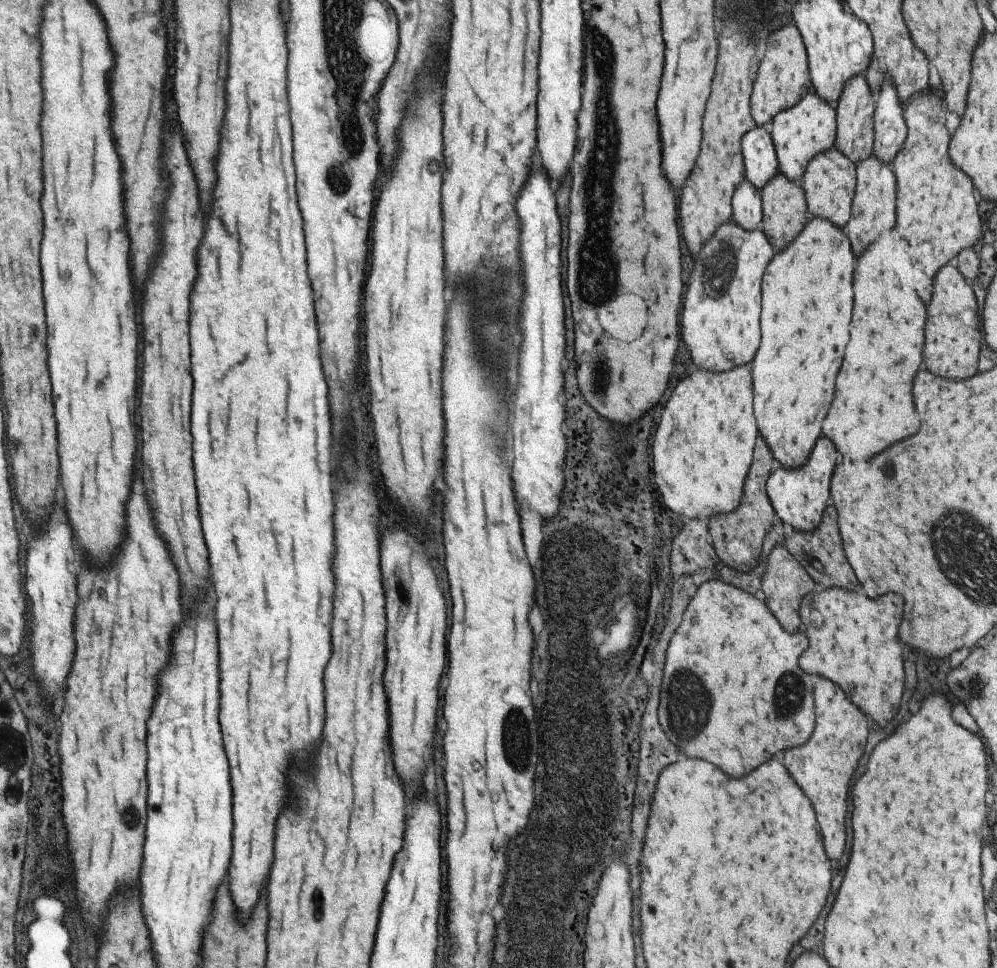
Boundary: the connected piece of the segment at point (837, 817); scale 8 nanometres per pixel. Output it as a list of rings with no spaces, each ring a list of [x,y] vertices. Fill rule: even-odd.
[[[817,678],[817,686],[813,688],[813,698],[815,698],[815,714],[814,728],[811,738],[799,746],[799,748],[791,748],[787,750],[783,756],[783,766],[789,772],[789,776],[793,776],[795,784],[801,788],[801,792],[807,796],[807,800],[813,804],[813,812],[817,816],[819,822],[819,832],[823,838],[823,848],[829,860],[837,860],[843,850],[845,850],[845,828],[843,828],[843,820],[845,820],[845,810],[847,810],[847,788],[849,788],[849,780],[855,772],[855,766],[863,754],[863,746],[865,746],[865,738],[867,738],[867,720],[865,716],[843,696],[843,692],[839,694],[839,688],[827,680]]]

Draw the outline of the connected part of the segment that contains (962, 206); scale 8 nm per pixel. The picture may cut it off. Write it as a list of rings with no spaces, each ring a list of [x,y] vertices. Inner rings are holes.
[[[929,91],[921,92],[903,104],[902,117],[906,126],[905,142],[891,164],[897,180],[895,232],[907,242],[913,276],[917,276],[917,294],[929,304],[933,274],[957,256],[957,252],[973,246],[981,238],[981,228],[973,186],[963,172],[953,168],[947,156],[945,108]]]

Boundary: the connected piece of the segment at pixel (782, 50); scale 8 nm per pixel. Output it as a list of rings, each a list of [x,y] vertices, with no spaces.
[[[785,25],[781,29],[769,34],[766,42],[765,55],[758,64],[756,76],[752,86],[752,93],[750,96],[750,115],[753,117],[754,123],[757,127],[769,127],[770,120],[781,111],[790,109],[801,96],[805,96],[808,90],[811,90],[810,76],[808,71],[808,62],[806,59],[806,50],[802,43],[801,35],[796,29],[796,26]]]

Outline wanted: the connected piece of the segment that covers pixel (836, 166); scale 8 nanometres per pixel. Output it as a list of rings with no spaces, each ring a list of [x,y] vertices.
[[[834,148],[815,155],[805,167],[799,185],[803,189],[807,214],[810,218],[817,217],[829,220],[833,226],[843,228],[849,220],[850,206],[856,185],[855,164]]]

